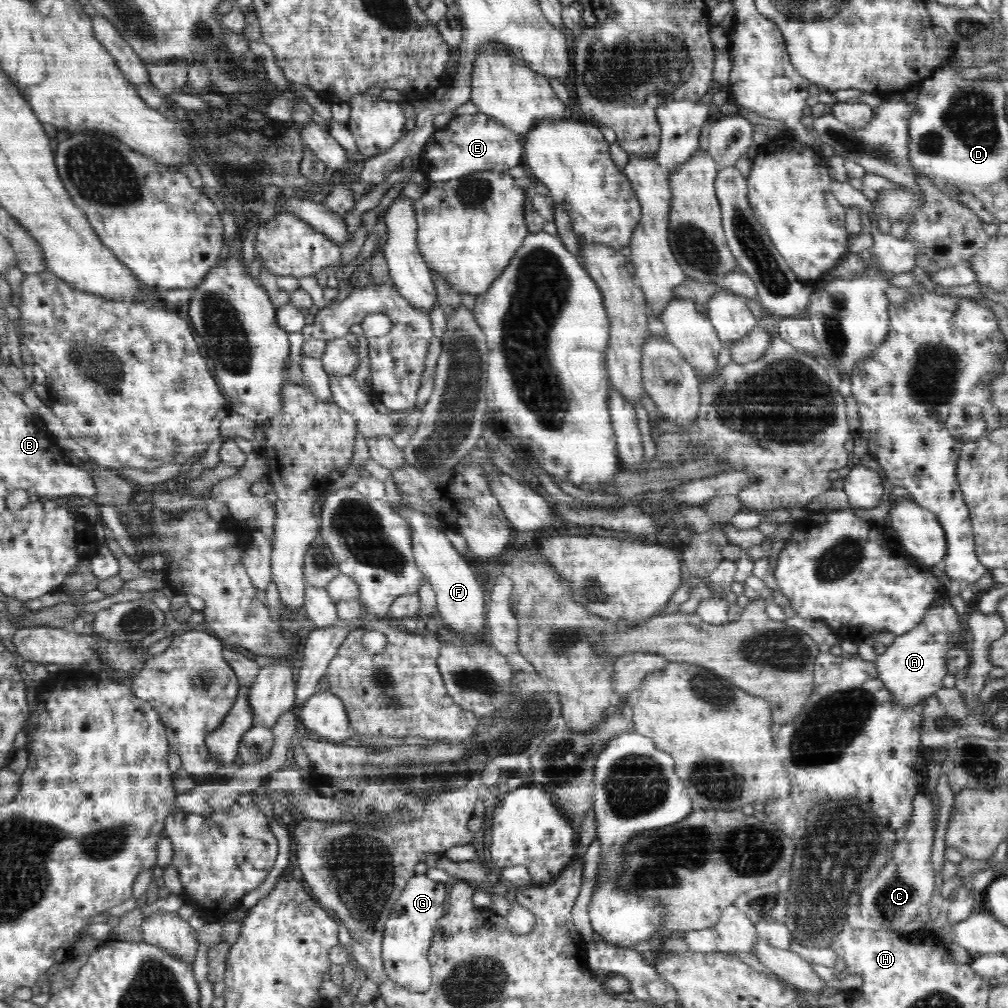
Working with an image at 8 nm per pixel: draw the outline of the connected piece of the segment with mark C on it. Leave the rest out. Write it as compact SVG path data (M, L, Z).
M918 793L913 802L911 822L895 845L893 858L880 870L860 892L858 904L848 906L846 924L855 929L903 930L908 922L915 920L918 908L930 902L934 890L934 870L931 860L934 840L934 807L929 795Z

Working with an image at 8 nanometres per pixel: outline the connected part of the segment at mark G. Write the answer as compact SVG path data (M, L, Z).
M418 874L407 881L385 922L381 957L387 978L413 992L426 992L432 984L429 948L436 923L446 912L448 890L444 883L428 878L427 874Z

